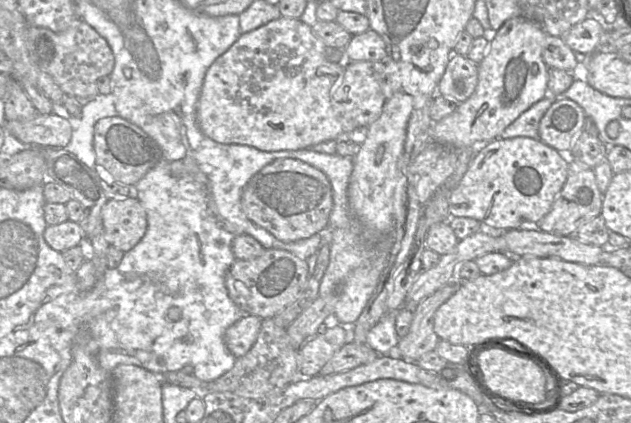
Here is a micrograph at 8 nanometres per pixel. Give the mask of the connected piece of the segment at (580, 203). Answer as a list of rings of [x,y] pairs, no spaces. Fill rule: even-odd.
[[[573,160],[569,164],[568,176],[549,212],[537,222],[539,230],[560,235],[573,236],[577,229],[601,215],[603,194],[596,183],[593,167]]]

